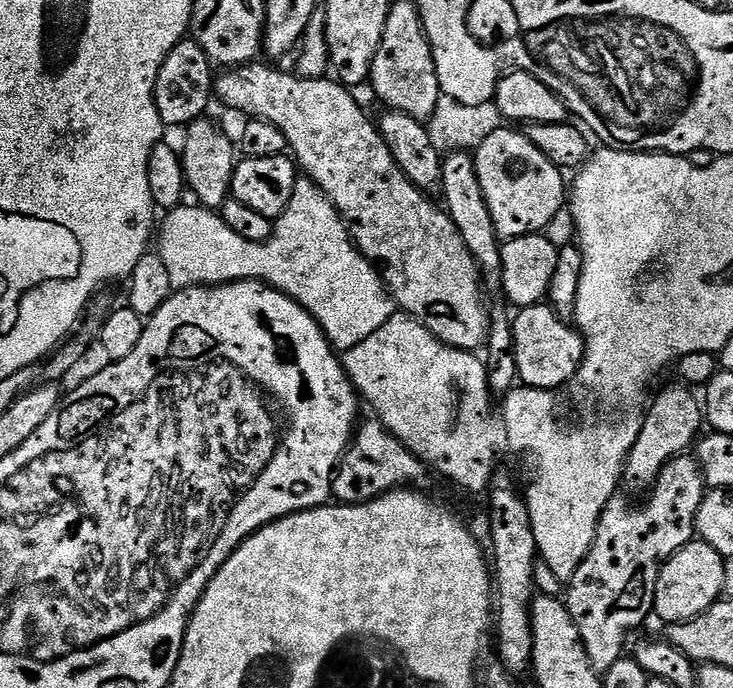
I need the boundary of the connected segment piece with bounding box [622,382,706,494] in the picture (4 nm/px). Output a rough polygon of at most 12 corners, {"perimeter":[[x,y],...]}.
{"perimeter":[[662,389],[624,464],[623,483],[651,489],[706,420],[695,391]]}

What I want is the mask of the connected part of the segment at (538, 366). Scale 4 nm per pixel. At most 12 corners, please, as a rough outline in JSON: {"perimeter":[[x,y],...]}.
{"perimeter":[[547,303],[512,321],[523,387],[575,381],[584,338]]}

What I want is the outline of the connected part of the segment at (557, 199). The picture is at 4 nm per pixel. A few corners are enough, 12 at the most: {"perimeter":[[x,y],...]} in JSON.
{"perimeter":[[523,131],[474,149],[501,241],[543,233],[565,173]]}

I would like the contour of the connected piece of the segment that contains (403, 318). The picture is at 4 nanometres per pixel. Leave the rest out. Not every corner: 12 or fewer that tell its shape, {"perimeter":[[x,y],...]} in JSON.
{"perimeter":[[393,314],[342,356],[429,469],[487,493],[508,439],[485,361]]}

